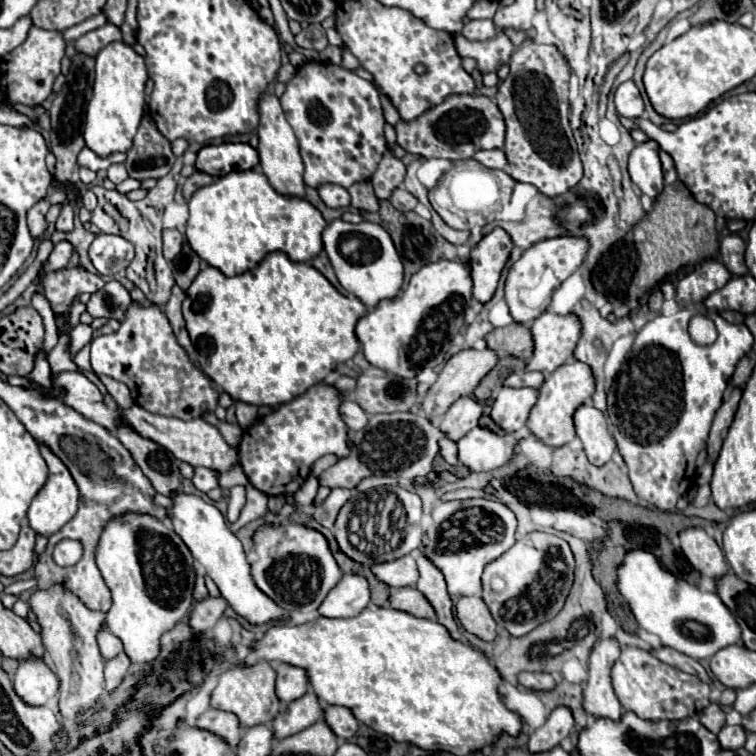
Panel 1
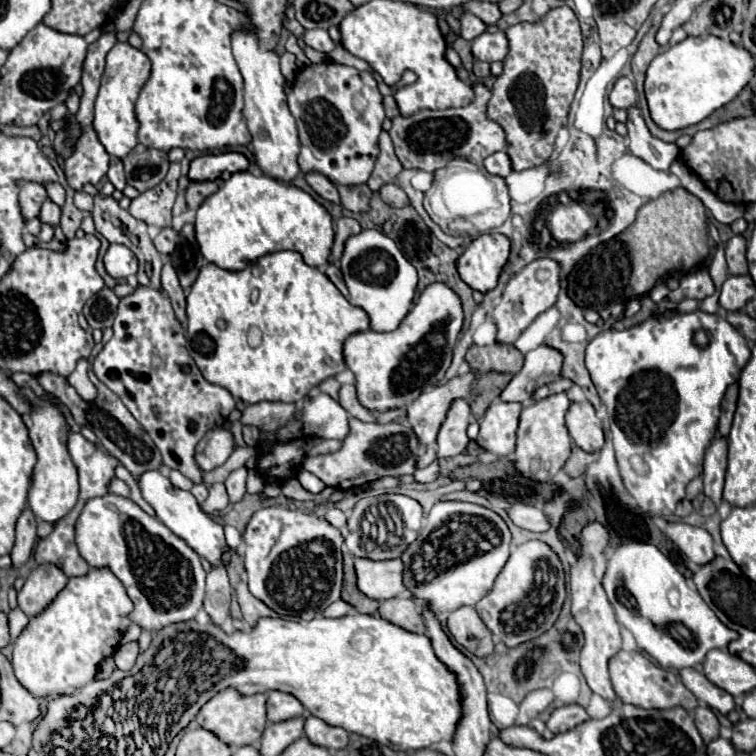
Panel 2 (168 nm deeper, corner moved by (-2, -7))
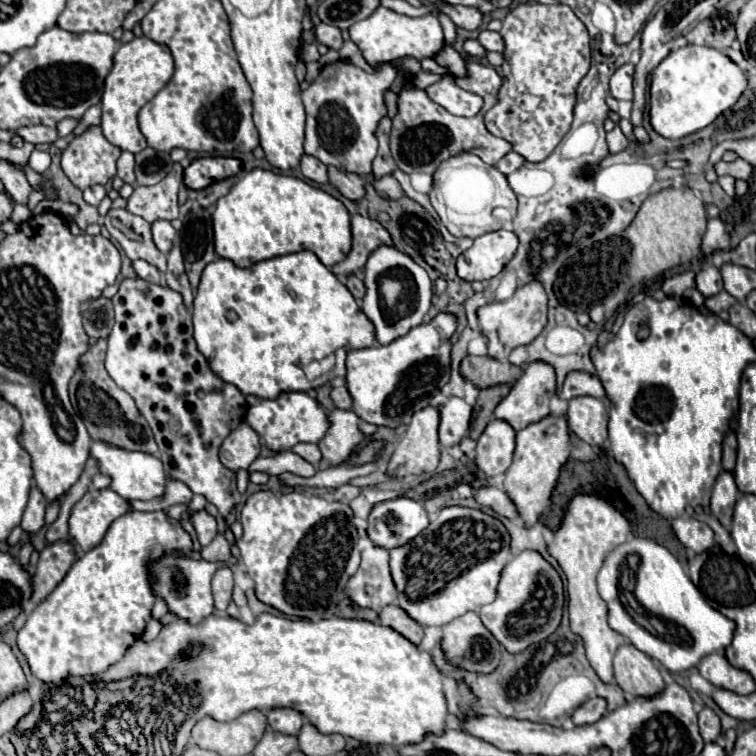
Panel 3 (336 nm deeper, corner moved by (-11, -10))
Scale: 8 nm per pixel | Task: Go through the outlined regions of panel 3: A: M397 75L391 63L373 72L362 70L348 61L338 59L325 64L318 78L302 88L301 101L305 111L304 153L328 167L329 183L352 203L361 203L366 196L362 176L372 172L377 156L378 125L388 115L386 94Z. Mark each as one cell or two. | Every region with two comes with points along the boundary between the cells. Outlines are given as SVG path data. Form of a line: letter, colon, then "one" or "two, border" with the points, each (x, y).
A: two, border (328, 167), (334, 166), (344, 172), (358, 173), (361, 176)

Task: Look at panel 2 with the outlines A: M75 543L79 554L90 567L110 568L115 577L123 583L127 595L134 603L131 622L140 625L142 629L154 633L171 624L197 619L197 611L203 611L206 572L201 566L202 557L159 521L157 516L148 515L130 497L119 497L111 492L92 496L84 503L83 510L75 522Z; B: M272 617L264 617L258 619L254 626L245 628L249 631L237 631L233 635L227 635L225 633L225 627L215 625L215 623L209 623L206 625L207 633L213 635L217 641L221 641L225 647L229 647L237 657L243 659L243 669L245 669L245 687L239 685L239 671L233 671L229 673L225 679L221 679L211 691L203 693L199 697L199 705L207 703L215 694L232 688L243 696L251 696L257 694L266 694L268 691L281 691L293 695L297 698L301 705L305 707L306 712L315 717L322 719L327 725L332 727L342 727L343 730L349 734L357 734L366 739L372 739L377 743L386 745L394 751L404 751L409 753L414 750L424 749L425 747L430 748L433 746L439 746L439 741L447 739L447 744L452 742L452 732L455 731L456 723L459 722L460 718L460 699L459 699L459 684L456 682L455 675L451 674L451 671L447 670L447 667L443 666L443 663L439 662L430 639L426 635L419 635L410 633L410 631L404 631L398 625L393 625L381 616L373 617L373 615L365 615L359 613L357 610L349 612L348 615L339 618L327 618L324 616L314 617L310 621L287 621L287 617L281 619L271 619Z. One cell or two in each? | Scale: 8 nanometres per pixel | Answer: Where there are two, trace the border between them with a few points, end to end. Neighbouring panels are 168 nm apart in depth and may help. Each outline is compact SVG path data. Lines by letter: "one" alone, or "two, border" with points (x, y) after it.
A: one
B: one

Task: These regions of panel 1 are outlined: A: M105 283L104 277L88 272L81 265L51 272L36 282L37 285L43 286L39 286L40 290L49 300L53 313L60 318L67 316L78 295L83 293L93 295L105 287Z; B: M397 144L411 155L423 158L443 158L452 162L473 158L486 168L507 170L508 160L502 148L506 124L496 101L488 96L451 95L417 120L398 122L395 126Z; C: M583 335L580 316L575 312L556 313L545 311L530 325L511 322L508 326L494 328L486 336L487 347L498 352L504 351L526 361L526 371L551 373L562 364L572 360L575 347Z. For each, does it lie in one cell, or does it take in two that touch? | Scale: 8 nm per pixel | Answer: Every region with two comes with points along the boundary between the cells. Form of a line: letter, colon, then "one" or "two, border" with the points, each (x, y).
A: one
B: two, border (501, 149), (479, 149), (471, 156)
C: two, border (529, 326), (532, 334), (533, 351), (527, 361)

